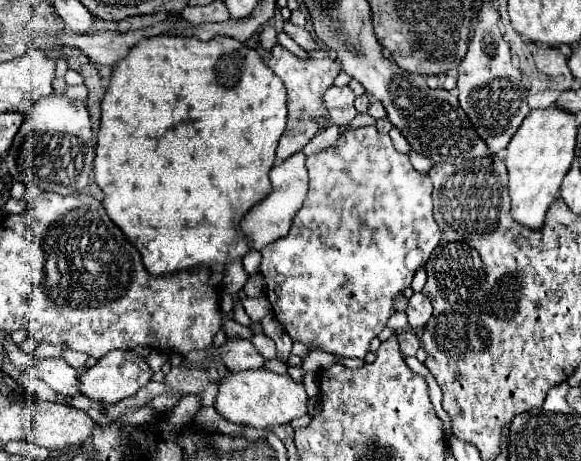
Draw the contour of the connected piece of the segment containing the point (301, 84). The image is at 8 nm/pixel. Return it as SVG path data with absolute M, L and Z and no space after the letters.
M282 45L272 47L270 51L270 61L268 67L272 71L276 71L276 75L284 81L286 89L288 89L288 123L286 123L286 131L278 143L278 151L276 151L276 159L284 161L290 155L294 155L296 151L302 151L302 147L316 135L320 133L324 127L322 123L326 123L326 111L322 111L322 93L334 83L336 75L340 73L340 63L332 57L326 59L300 59L294 53L290 53L288 49L284 49Z

